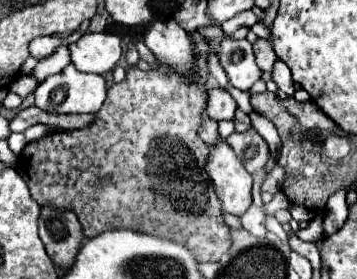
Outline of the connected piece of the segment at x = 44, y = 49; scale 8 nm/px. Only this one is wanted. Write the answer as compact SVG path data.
M69 35L69 37L39 37L39 39L33 39L31 45L29 45L29 53L35 57L35 59L45 59L49 57L51 53L55 53L57 47L61 45L69 45L77 39L77 35Z

